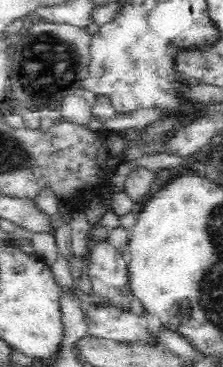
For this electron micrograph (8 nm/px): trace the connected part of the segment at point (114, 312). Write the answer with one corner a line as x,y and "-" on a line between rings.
89,303
85,305
84,311
87,333
94,337
108,338
116,341
146,340
148,344
152,341
147,337
146,319
142,315
120,309
116,305
105,306
102,304

